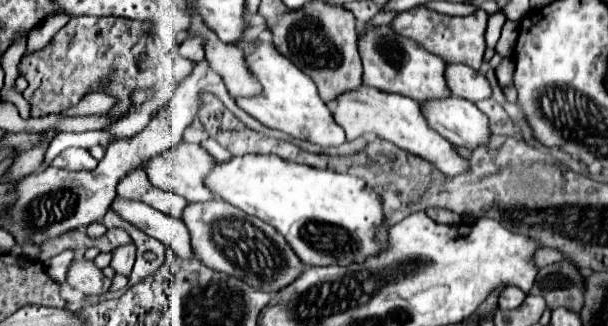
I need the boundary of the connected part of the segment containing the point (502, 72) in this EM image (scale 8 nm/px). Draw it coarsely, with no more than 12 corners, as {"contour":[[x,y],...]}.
{"contour":[[505,58],[495,70],[509,102],[517,102],[513,84],[515,62]]}

